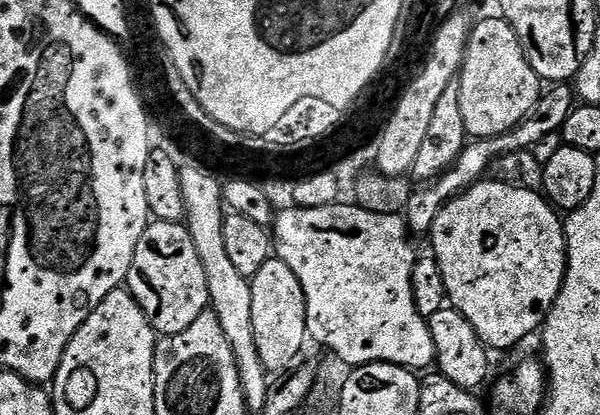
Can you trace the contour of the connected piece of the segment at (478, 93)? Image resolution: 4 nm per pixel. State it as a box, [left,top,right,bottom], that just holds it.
[458,16,542,139]

